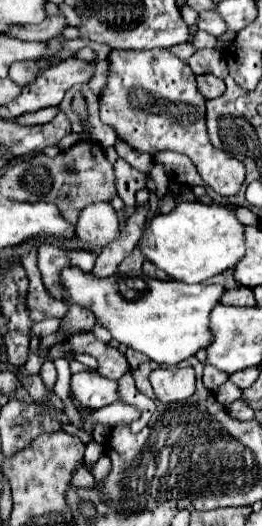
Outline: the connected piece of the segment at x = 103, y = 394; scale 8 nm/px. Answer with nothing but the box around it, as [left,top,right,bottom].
[71,372,119,408]

